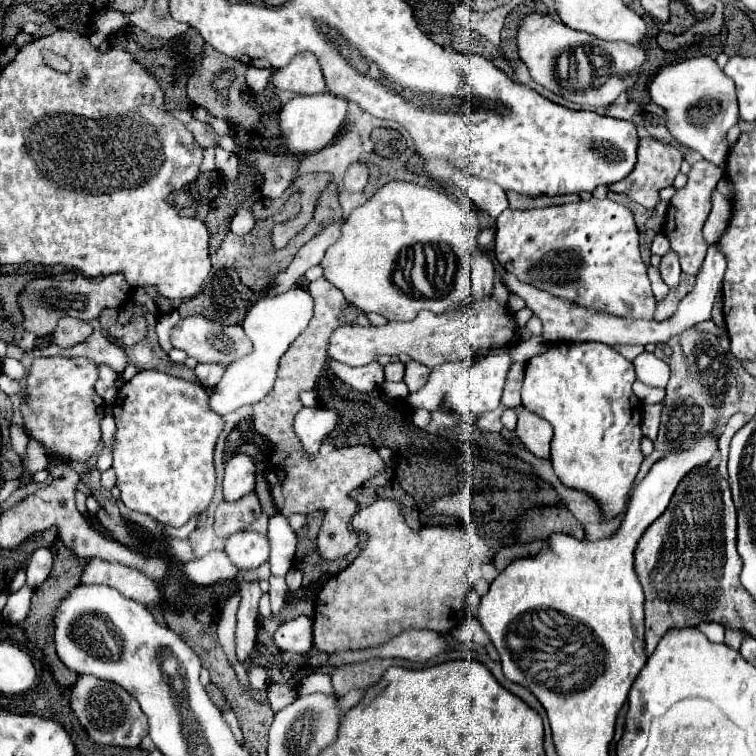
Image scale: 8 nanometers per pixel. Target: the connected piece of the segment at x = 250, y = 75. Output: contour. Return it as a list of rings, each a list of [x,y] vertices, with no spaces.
[[[248,68],[248,72],[246,72],[246,84],[248,84],[248,88],[252,92],[256,92],[256,94],[262,92],[262,88],[266,88],[272,73],[273,69]]]

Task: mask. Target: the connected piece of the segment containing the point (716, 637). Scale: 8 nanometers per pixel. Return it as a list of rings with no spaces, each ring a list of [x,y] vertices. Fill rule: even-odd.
[[[708,622],[708,624],[700,624],[700,630],[704,630],[706,638],[712,642],[724,642],[724,626],[716,624],[716,622]]]

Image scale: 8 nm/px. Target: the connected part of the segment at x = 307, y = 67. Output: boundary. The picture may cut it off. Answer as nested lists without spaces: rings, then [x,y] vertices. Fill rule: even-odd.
[[[312,52],[296,54],[288,66],[274,72],[272,84],[294,94],[316,94],[326,90],[320,64]]]

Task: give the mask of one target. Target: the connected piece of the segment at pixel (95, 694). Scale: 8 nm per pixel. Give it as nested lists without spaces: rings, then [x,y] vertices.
[[[80,676],[72,688],[70,706],[94,742],[134,748],[148,734],[148,720],[138,702],[122,686],[116,686],[112,682],[94,676]]]

